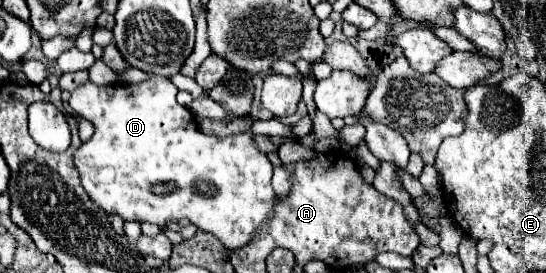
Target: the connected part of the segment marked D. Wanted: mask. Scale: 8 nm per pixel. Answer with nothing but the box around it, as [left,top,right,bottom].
[70,74,276,250]

